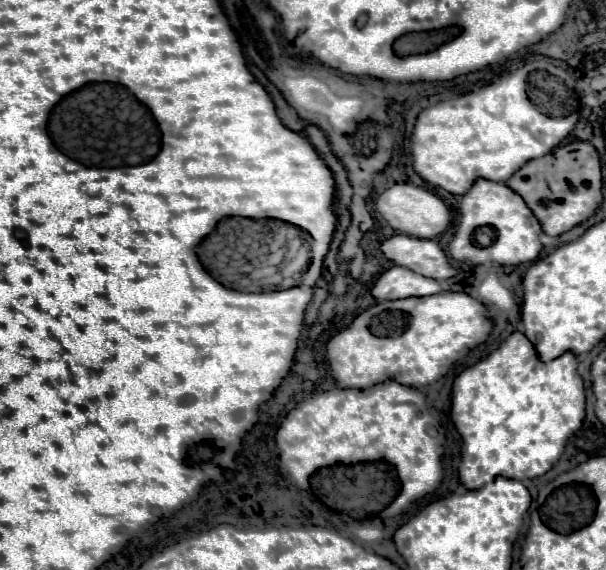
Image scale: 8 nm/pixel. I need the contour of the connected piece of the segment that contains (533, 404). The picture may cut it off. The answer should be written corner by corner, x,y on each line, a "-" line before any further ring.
512,333
494,353
454,379
450,415
462,437
458,477
466,489
480,489
496,477
516,481
540,477
558,461
568,437
584,419
584,383
576,375
576,357
564,353
560,359
542,363
536,357
534,345
522,333

